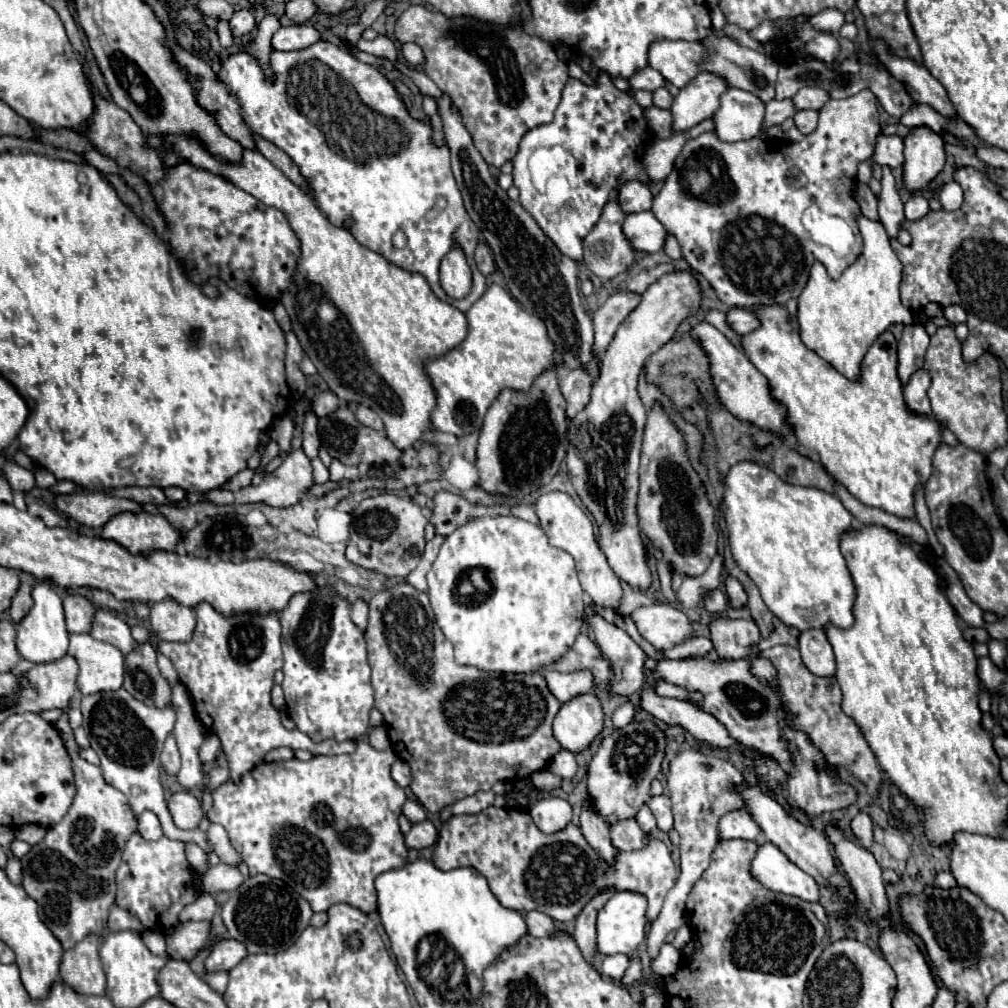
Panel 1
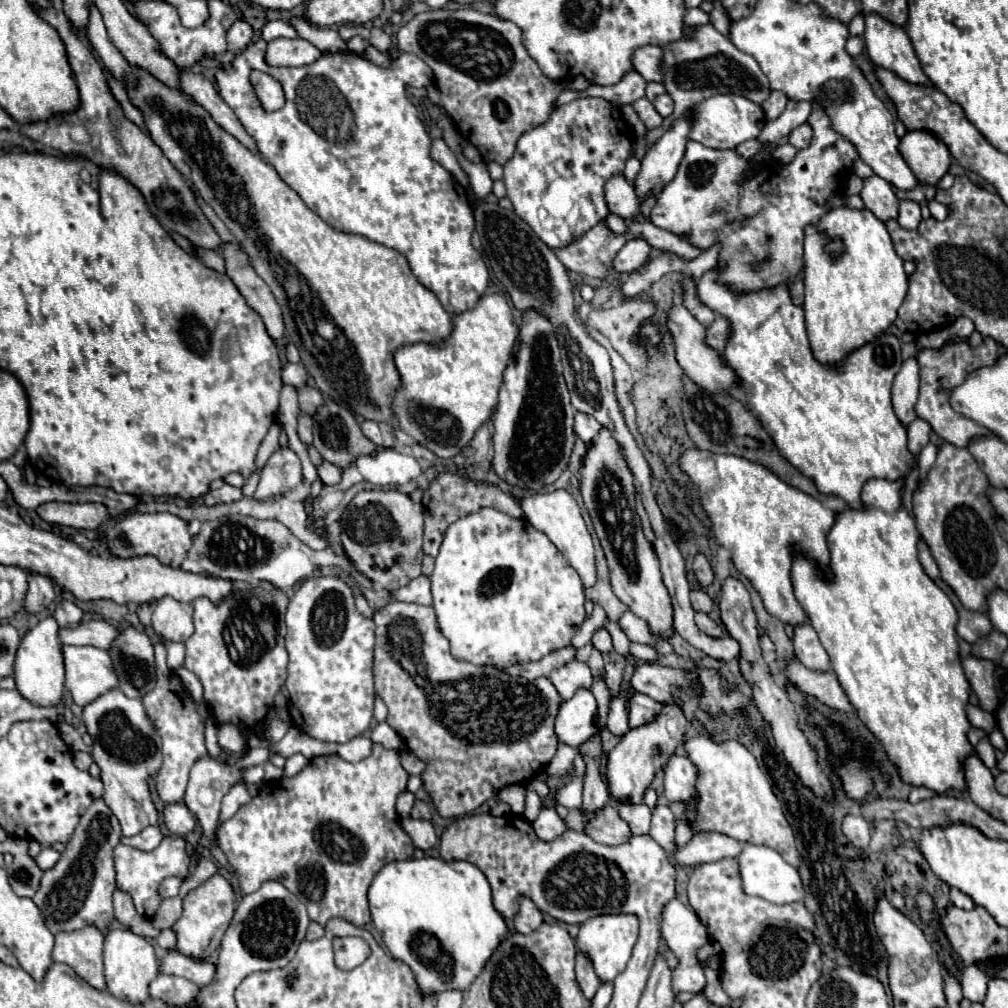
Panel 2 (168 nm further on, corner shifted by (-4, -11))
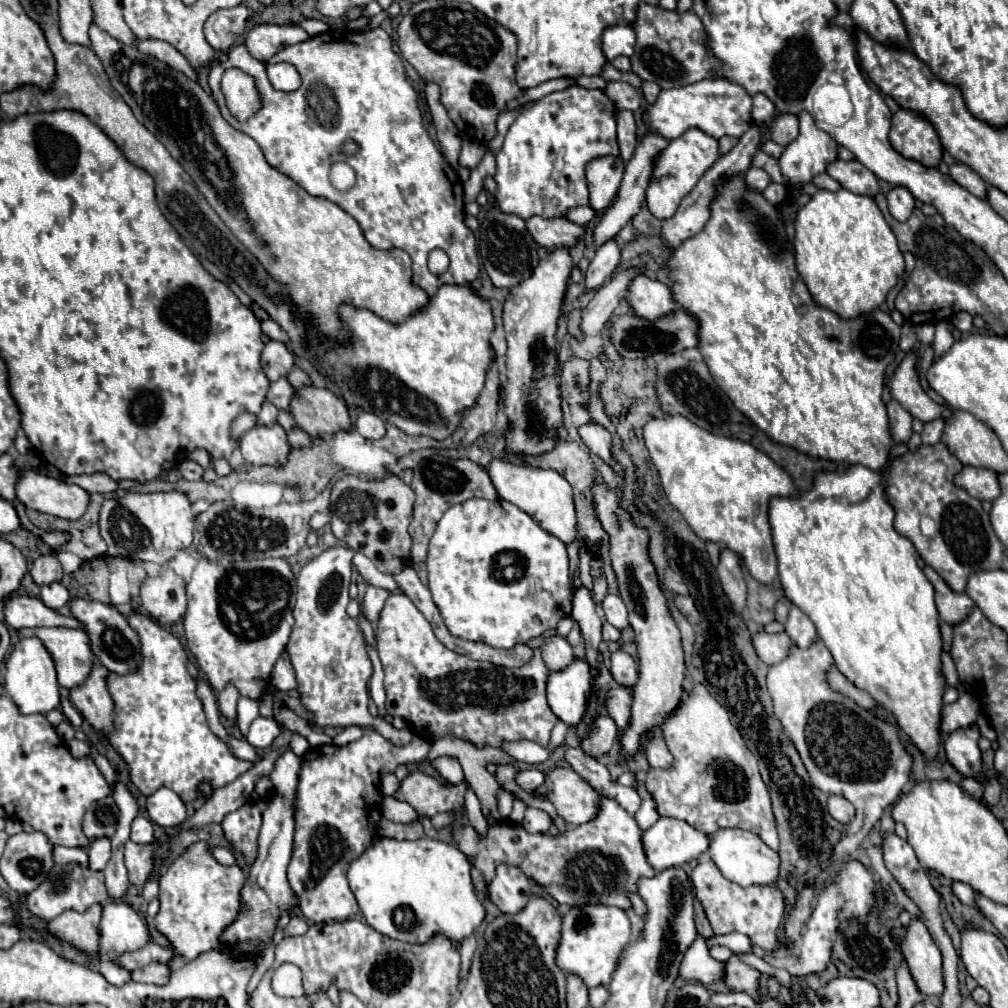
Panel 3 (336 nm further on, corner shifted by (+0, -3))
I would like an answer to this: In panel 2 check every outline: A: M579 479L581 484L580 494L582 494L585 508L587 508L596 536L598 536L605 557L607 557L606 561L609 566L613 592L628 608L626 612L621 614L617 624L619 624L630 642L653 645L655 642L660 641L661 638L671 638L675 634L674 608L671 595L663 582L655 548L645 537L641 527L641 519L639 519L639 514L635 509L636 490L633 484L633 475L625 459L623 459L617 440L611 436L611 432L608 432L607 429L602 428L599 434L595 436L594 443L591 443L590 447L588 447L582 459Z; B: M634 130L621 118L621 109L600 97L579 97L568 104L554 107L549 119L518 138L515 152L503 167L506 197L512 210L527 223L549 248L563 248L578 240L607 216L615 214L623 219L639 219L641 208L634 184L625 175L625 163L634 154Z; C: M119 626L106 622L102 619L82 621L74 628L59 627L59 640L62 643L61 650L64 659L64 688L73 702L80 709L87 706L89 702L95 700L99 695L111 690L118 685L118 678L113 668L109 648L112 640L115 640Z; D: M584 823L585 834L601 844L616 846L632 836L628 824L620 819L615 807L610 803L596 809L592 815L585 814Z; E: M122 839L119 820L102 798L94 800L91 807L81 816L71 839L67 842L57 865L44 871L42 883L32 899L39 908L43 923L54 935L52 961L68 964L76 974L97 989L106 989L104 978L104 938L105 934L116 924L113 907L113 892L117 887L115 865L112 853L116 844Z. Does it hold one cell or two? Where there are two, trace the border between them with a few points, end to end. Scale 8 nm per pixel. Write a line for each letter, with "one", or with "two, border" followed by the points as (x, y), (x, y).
A: two, border (627, 609), (636, 614), (646, 624), (648, 629), (660, 638)
B: two, border (621, 175), (613, 175), (602, 187), (603, 198), (609, 212)
C: two, border (62, 644), (88, 644), (107, 650)
D: one
E: two, border (53, 934), (58, 931), (79, 929), (88, 923), (93, 923), (104, 934)

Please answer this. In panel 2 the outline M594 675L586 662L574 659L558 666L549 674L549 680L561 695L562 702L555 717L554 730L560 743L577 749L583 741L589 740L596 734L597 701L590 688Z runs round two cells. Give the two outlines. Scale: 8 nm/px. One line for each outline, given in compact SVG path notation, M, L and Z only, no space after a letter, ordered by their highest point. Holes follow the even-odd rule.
M574 659L558 666L549 674L549 680L561 695L562 701L568 700L578 688L591 688L594 675L586 662Z
M578 688L571 698L562 701L554 723L560 743L577 749L594 736L596 713L597 701L589 688Z

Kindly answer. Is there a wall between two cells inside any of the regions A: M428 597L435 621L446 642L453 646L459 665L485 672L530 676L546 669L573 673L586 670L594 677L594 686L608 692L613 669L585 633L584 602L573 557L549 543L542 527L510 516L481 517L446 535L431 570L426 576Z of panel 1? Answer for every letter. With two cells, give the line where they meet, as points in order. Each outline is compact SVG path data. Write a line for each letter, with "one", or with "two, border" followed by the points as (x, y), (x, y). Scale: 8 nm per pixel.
A: two, border (583, 630), (576, 637), (570, 649), (549, 668)

